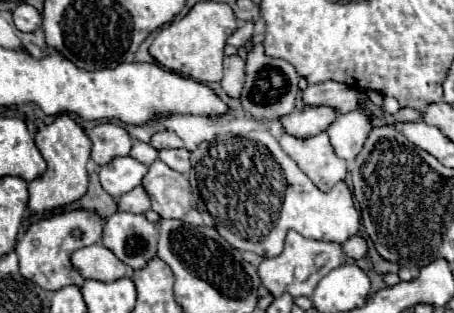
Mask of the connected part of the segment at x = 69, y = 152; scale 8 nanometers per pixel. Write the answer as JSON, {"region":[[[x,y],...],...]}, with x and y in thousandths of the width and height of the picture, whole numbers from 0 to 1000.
{"region":[[[132,367],[119,380],[119,393],[101,399],[97,412],[79,425],[75,457],[84,482],[93,489],[106,540],[88,565],[62,585],[62,610],[66,610],[62,668],[70,681],[106,681],[106,674],[119,674],[119,668],[132,668],[172,642],[189,617],[189,597],[194,597],[189,521],[198,508],[198,476],[203,476],[203,457],[194,431],[185,425],[185,412],[167,399],[150,367]]]}

